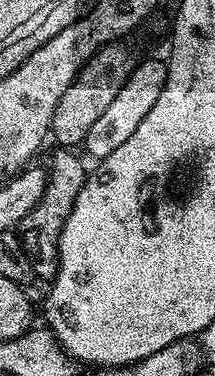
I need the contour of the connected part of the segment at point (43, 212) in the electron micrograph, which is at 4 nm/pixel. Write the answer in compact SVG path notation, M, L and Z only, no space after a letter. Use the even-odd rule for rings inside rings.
M59 147L51 157L51 166L46 166L47 186L33 211L21 219L18 227L19 242L29 255L29 263L33 267L36 278L54 278L59 269L59 240L61 231L73 211L73 203L77 203L77 195L81 195L81 187L89 176L89 169L79 162L78 152L67 147Z

